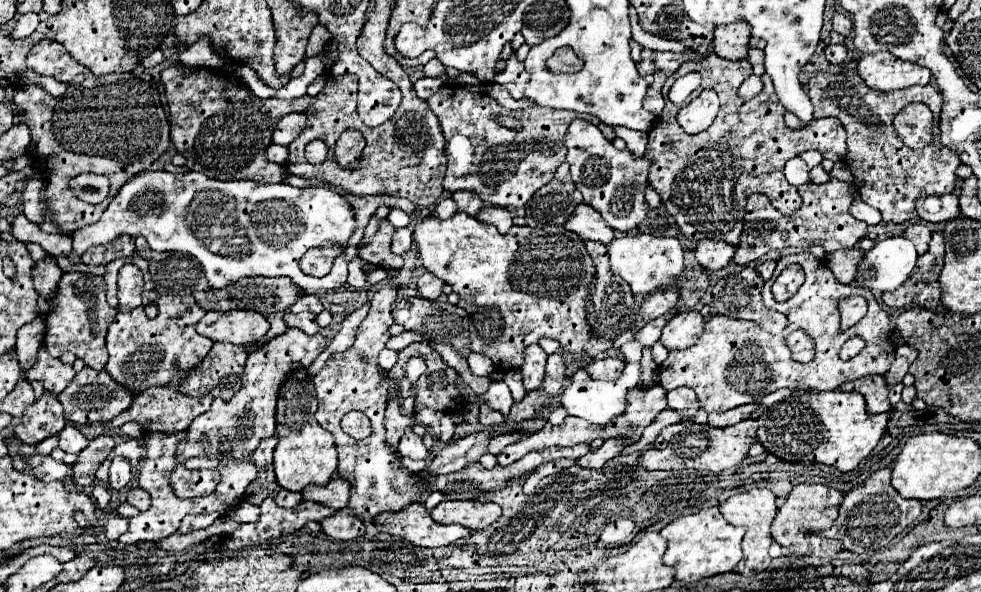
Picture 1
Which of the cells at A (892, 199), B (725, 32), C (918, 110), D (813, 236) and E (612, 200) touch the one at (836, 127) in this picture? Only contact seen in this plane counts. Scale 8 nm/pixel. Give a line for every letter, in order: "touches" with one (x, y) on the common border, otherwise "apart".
A: touches (843, 128)
B: touches (727, 58)
C: apart
D: touches (771, 204)
E: touches (648, 168)

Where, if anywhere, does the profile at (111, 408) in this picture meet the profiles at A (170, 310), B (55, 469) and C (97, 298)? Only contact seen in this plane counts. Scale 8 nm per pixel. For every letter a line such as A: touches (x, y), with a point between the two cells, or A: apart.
A: touches (119, 382)
B: apart
C: touches (94, 369)

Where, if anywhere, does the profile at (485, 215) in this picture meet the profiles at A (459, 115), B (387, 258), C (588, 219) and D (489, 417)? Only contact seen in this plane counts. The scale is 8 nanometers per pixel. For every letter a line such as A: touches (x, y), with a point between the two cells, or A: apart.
A: touches (496, 205)
B: apart
C: touches (493, 226)
D: apart

